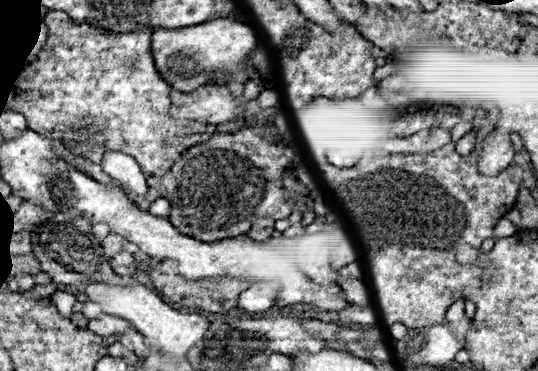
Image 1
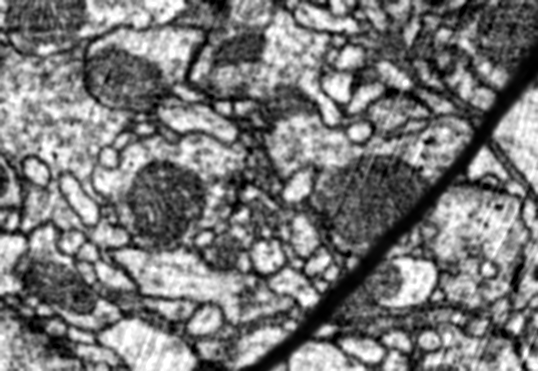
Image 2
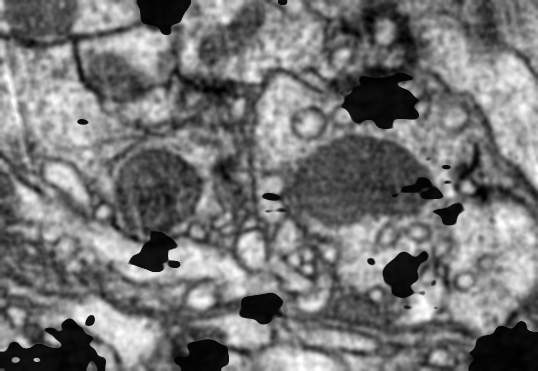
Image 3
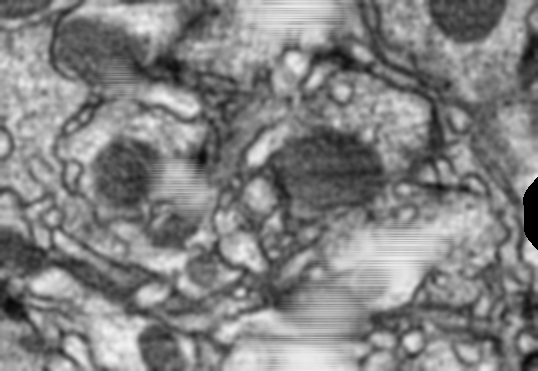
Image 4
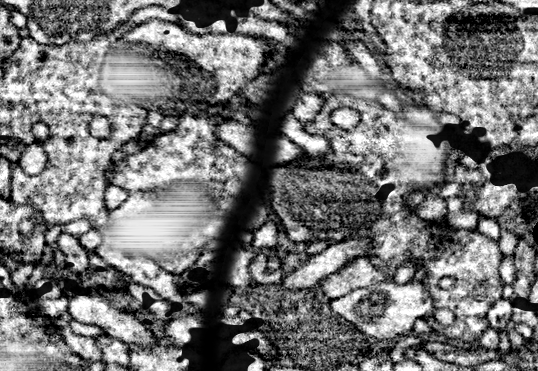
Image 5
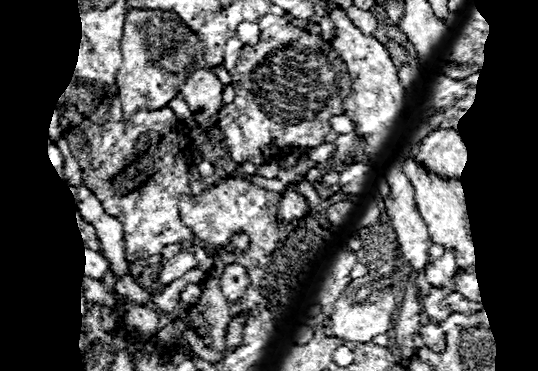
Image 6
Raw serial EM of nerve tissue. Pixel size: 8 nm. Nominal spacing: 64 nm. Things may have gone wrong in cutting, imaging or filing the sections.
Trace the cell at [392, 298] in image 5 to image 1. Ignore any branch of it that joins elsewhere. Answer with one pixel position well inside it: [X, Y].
[432, 346]

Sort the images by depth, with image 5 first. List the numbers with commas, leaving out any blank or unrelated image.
5, 4, 2, 6, 3, 1

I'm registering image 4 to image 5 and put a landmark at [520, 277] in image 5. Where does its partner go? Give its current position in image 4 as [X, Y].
[512, 234]

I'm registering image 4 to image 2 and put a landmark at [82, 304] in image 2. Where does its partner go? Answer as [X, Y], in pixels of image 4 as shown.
[36, 269]

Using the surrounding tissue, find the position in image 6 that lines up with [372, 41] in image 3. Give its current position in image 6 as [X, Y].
[154, 306]

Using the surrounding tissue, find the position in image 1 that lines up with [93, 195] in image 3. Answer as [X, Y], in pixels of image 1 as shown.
[150, 189]

